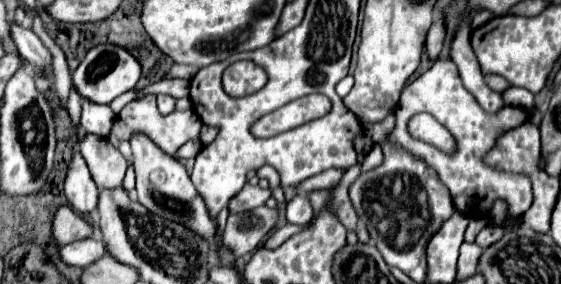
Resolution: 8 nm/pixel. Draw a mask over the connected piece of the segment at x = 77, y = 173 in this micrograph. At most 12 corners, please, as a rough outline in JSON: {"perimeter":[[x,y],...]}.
{"perimeter":[[80,154],[66,174],[66,198],[80,214],[98,208],[98,188]]}

